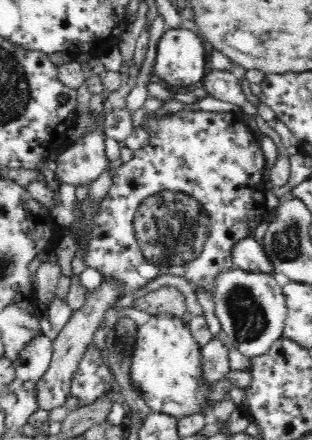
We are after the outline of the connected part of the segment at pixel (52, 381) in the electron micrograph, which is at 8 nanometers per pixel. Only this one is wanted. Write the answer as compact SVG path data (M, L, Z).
M104 280L99 288L90 292L86 303L82 308L73 312L72 317L66 322L66 325L58 336L52 340L53 354L48 370L40 376L40 380L34 384L34 392L37 408L40 410L52 410L56 406L62 406L68 400L71 392L71 382L78 363L84 356L88 346L93 340L93 335L97 332L104 314L108 308L115 308L116 302L122 298L122 294L117 291L115 282Z

